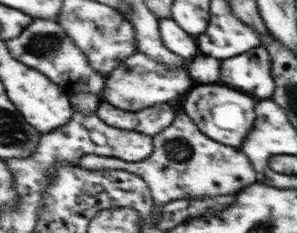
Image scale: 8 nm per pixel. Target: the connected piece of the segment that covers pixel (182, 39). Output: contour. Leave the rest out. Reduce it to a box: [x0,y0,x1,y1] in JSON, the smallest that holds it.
[159,18,200,59]

